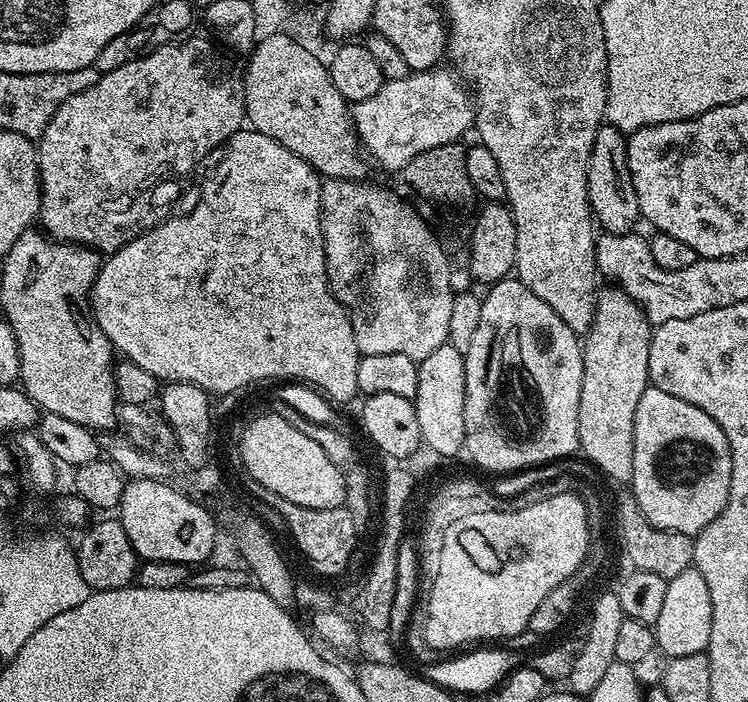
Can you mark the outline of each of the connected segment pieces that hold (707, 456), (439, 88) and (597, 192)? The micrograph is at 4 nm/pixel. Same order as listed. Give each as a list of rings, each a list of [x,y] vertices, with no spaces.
[[[651,386],[645,390],[640,408],[634,414],[630,495],[638,502],[638,506],[642,506],[642,514],[646,514],[654,526],[693,538],[706,530],[706,526],[710,526],[710,522],[714,522],[714,518],[718,518],[726,506],[726,498],[730,494],[731,469],[730,442],[726,442],[722,426],[718,426],[710,414],[698,410],[698,406],[690,406],[690,402],[682,402],[682,398],[674,398],[674,394],[666,394],[666,390]]]
[[[440,66],[426,72],[412,72],[406,78],[385,80],[374,98],[351,105],[350,115],[361,149],[373,161],[376,159],[386,171],[399,173],[410,162],[410,158],[422,154],[422,150],[434,150],[434,146],[457,143],[460,135],[473,127],[474,100],[465,81],[455,71],[447,72],[444,66]]]
[[[607,122],[600,125],[598,134],[594,134],[594,146],[590,150],[590,162],[586,182],[588,183],[588,204],[592,207],[592,214],[597,225],[604,227],[603,231],[609,236],[626,236],[633,231],[636,223],[641,223],[638,194],[634,190],[634,182],[630,178],[630,166],[626,158],[628,136],[619,132],[614,125]]]

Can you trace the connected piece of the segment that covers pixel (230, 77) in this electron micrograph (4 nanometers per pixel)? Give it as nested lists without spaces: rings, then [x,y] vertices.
[[[197,34],[167,44],[142,58],[134,58],[134,62],[126,62],[126,66],[118,66],[118,70],[101,72],[98,82],[90,86],[90,90],[82,90],[82,94],[74,94],[74,98],[66,98],[62,106],[50,118],[46,130],[38,141],[38,159],[40,162],[40,215],[38,224],[53,240],[62,240],[66,244],[83,244],[85,248],[101,254],[111,254],[126,246],[134,238],[138,238],[142,230],[147,230],[161,218],[169,215],[167,204],[172,196],[172,188],[168,184],[184,176],[195,164],[200,164],[212,151],[228,143],[228,139],[245,127],[244,115],[244,78],[243,75],[223,56],[221,49],[211,39],[203,40]]]

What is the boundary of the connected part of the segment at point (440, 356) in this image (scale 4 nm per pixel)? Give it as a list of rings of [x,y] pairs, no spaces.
[[[450,343],[438,346],[426,354],[426,358],[418,361],[418,390],[416,391],[415,406],[418,414],[418,430],[422,444],[429,452],[437,451],[440,457],[456,456],[465,451],[464,407],[466,406],[466,366],[464,353],[454,350]]]

